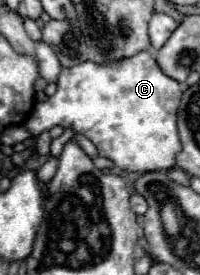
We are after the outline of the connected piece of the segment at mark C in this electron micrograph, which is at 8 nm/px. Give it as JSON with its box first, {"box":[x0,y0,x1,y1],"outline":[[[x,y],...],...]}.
{"box":[24,50,182,172],"outline":[[[150,50],[116,62],[98,64],[88,60],[62,68],[56,84],[56,94],[38,102],[24,122],[32,138],[52,126],[64,126],[84,134],[98,148],[98,156],[112,160],[120,170],[152,172],[174,166],[174,156],[180,152],[176,110],[182,86],[160,70]]]}

